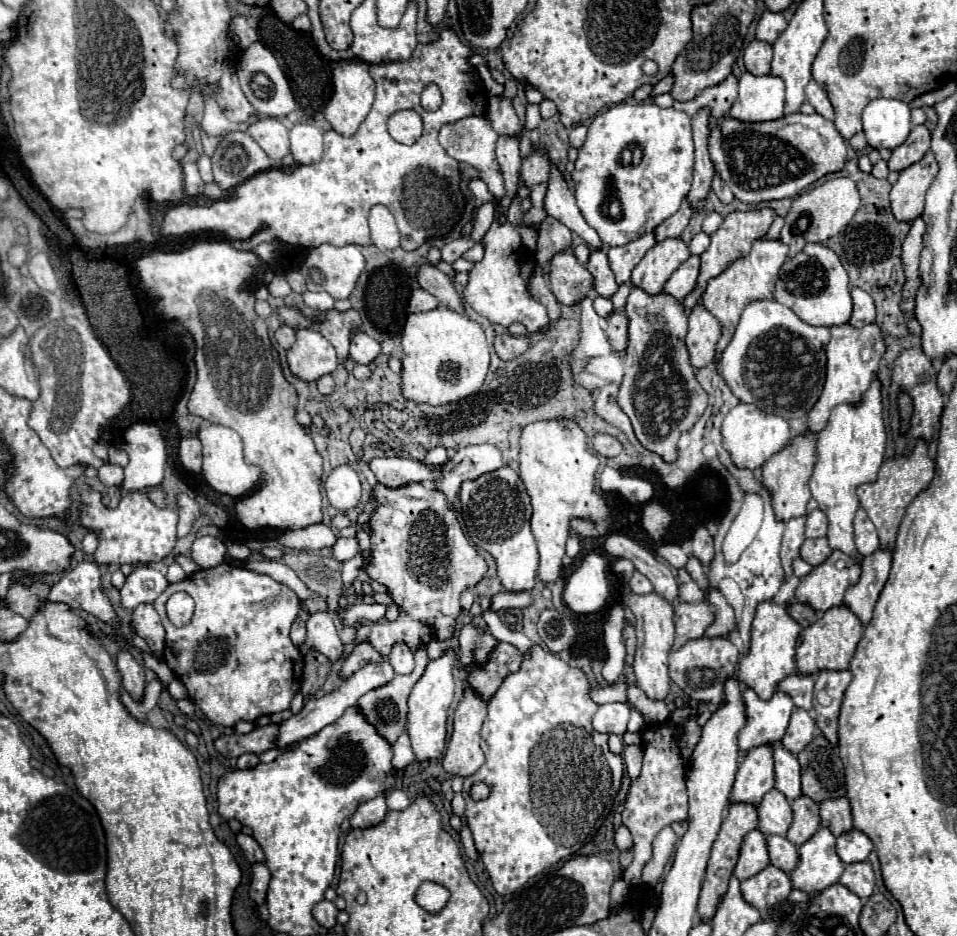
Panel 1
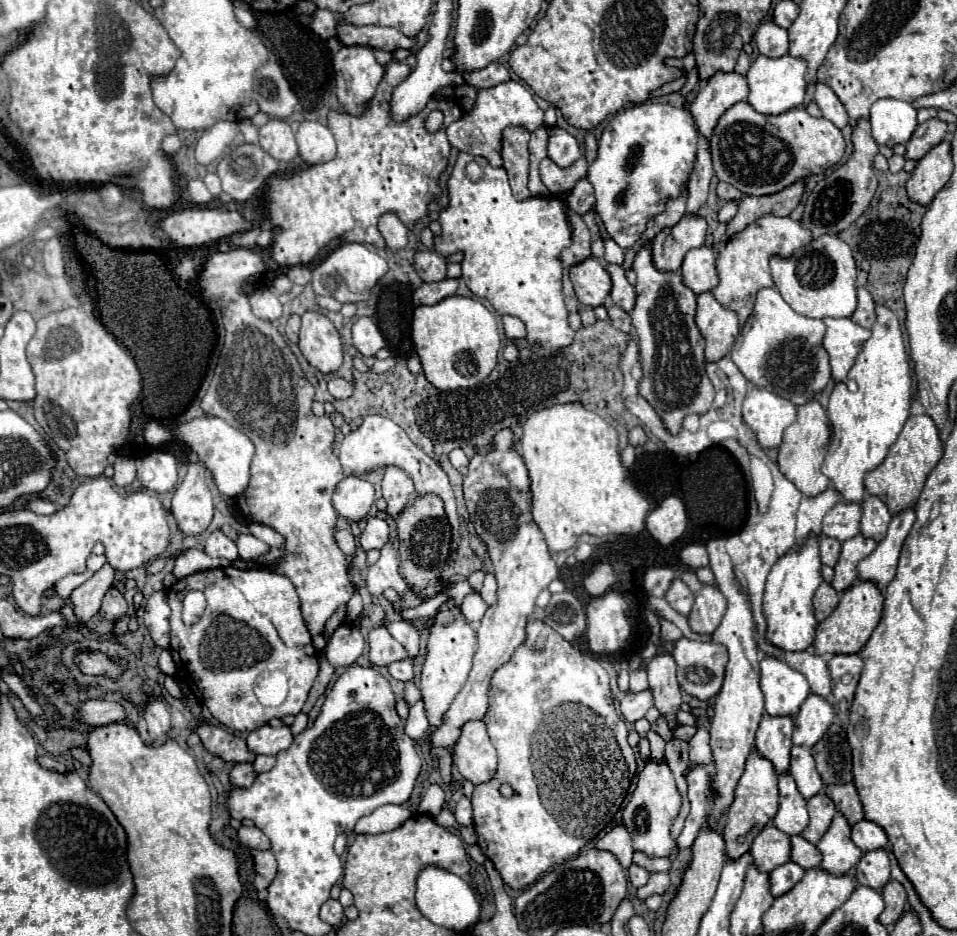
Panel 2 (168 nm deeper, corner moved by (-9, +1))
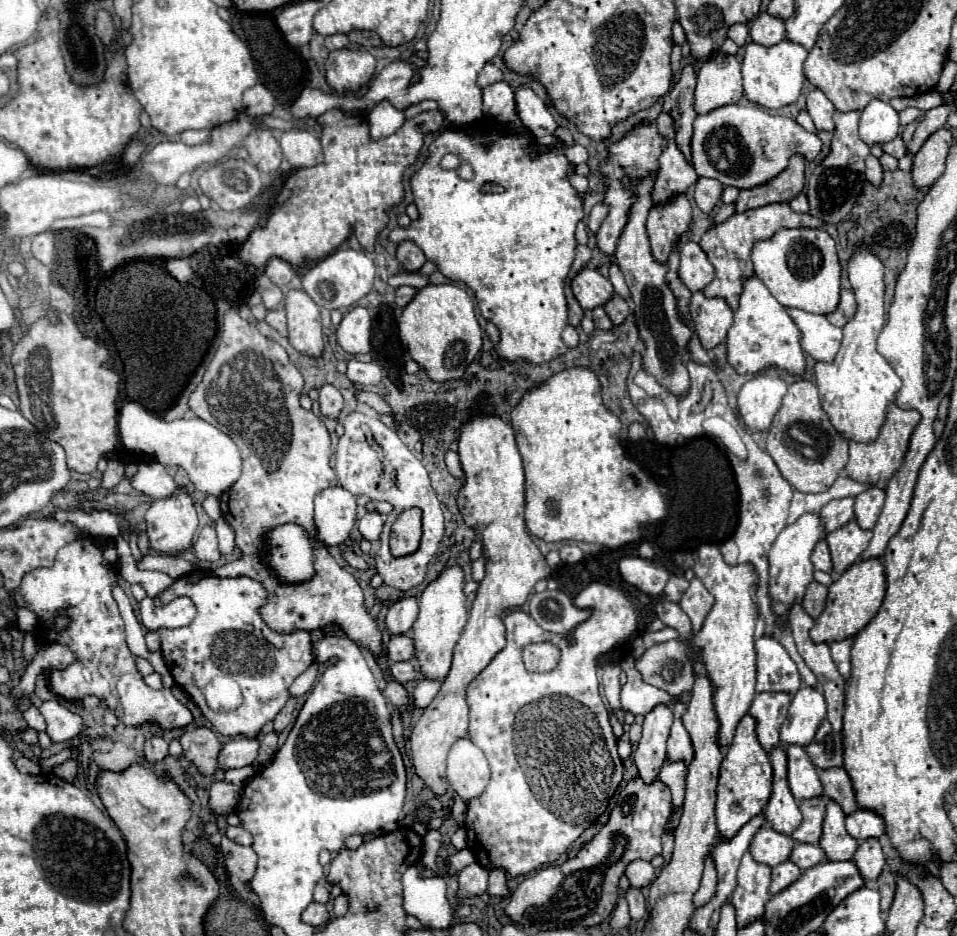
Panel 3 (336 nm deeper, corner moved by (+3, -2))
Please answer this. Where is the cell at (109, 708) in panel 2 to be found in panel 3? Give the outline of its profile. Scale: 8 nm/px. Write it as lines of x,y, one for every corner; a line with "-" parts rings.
56,700
42,702
42,706
38,710
48,724
46,734
52,738
52,742
66,742
80,734
82,718
78,714
70,712
68,708
64,708
62,704
58,704

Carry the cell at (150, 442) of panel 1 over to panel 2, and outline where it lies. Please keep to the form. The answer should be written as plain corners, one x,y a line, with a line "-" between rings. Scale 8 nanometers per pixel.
152,451
150,455
136,459
136,467
142,487
156,493
168,493
176,487
178,471
174,455
168,455
164,451

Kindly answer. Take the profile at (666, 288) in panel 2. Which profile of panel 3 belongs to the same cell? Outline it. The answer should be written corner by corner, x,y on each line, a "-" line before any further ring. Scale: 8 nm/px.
656,174
648,176
648,180
642,180
640,184
632,186
638,192
638,200
632,206
628,224
620,236
618,248
616,248
616,262
624,274
624,280
630,288
630,298
634,302
634,318
636,326
640,332
640,338
646,346
646,352
642,356
642,366
644,370
658,380
660,386
664,386
670,394
674,396
686,396
690,388
690,376
686,370
686,360
688,360
688,344
692,338
692,328
686,324
684,316
678,312
678,302
676,296
672,294
666,274
668,268
664,264
658,264
652,254
650,254
650,244
646,236
646,216
652,208
650,192
652,192
652,182

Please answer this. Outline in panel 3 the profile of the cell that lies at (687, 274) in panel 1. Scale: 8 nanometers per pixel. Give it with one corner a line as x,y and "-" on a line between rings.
694,242
680,244
678,276
690,292
704,290
714,280
714,268
698,244

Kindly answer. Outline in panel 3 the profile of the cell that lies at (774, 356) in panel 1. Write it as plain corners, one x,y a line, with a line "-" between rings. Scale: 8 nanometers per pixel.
758,278
746,280
740,306
734,312
734,324
730,326
726,338
726,354
730,366
738,374
758,374
766,368
778,368
792,376
804,376
806,356
800,340
802,332
788,316
786,308
768,292
768,288

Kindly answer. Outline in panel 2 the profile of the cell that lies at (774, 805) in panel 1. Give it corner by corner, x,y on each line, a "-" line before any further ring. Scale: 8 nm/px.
782,773
780,781
780,807
776,817
772,819
774,827
784,831
786,835
800,835
808,827
808,811
806,811
806,801
796,789
796,783
790,773

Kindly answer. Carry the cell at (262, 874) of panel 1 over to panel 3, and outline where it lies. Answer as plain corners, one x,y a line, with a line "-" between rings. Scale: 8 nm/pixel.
224,836
222,854
226,860
226,868
232,876
240,878
242,882
250,882
254,878
256,866
258,866
258,856
250,846
240,846

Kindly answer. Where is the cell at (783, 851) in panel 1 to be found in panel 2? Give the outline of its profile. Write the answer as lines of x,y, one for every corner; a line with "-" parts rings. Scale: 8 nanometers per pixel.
794,835
792,837
792,861
804,869
814,869
822,863
822,853
818,851
816,845
808,843
804,837

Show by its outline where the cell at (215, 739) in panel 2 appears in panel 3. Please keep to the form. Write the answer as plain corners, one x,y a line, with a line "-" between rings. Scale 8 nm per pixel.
200,726
200,728
186,730
180,736
180,744
184,748
184,756
192,764
196,764
196,768
202,774
212,776
212,774
216,774
220,770
218,756
220,756
222,744
220,744
220,740
216,738
216,734
210,728

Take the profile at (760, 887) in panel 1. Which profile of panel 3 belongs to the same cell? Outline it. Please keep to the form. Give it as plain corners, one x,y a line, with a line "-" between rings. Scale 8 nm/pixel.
790,860
778,864
776,868
772,868
772,884
770,884
770,894
778,894
782,892
786,886
790,886
794,880
798,880
798,876
802,874
800,868
796,868
796,864
792,864

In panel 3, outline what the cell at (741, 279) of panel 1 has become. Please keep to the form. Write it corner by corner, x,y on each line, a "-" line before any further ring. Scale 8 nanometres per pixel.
768,204
764,208
746,210
742,214
732,214
726,222
710,228
700,240
700,248
706,252
710,264
716,270
714,280
704,288
704,296
722,298
728,302
732,310
736,310
738,298
742,294
742,282
754,276
752,262
750,262
752,246
760,240
772,238
782,228
820,228
820,226
822,226
820,220
812,220
812,216
808,214
796,214
790,210
788,204

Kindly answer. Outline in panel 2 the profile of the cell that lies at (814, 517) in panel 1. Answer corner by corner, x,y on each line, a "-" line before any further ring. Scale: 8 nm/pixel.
840,501
826,513
822,521
822,533
838,541
852,539
856,533
860,533
860,519
862,507
858,503

